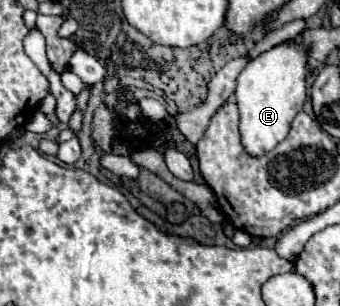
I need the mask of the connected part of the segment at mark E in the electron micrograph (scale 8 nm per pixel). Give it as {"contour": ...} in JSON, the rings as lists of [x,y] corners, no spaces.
{"contour":[[[283,41],[273,49],[261,53],[251,59],[251,63],[241,71],[237,79],[237,107],[239,107],[239,133],[241,145],[247,155],[261,157],[273,151],[291,129],[291,121],[303,109],[307,87],[307,55],[303,55],[303,47]]]}

